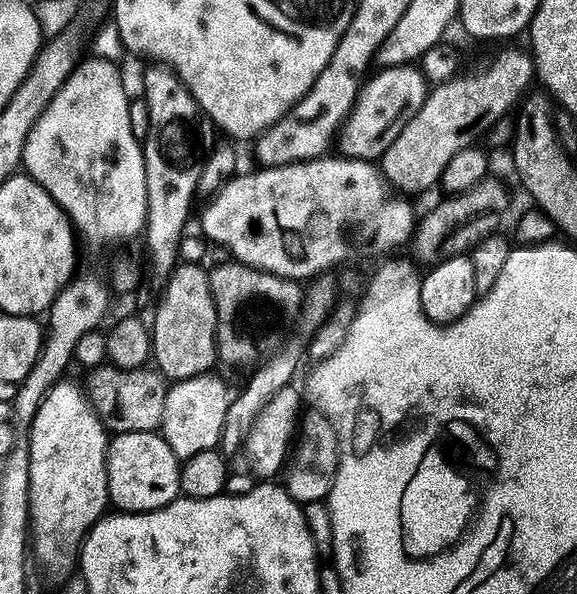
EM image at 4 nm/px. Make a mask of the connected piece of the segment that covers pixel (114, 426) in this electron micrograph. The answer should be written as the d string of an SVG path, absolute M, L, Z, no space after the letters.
M106 364L93 369L89 376L86 394L109 433L159 433L163 429L170 384L159 371L148 366L138 369L120 369Z

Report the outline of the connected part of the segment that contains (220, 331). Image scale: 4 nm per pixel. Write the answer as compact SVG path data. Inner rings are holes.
M227 262L221 268L211 269L209 275L213 304L216 307L216 351L219 363L229 364L232 368L255 369L265 358L277 351L276 332L287 320L295 321L300 315L302 288L295 280L283 280L272 274L248 268L245 264Z

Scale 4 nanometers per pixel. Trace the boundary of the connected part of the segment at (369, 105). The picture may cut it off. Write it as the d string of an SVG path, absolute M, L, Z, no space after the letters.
M415 65L381 69L374 76L361 87L352 113L338 134L338 150L345 159L379 161L418 115L430 93L428 81Z

